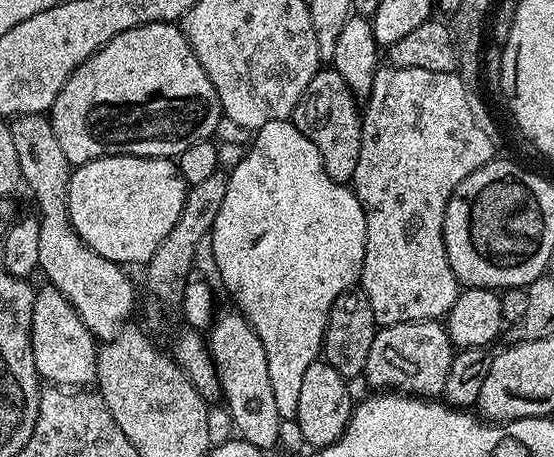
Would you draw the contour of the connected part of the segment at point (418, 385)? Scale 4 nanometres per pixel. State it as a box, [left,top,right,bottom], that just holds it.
[363,320,456,398]

